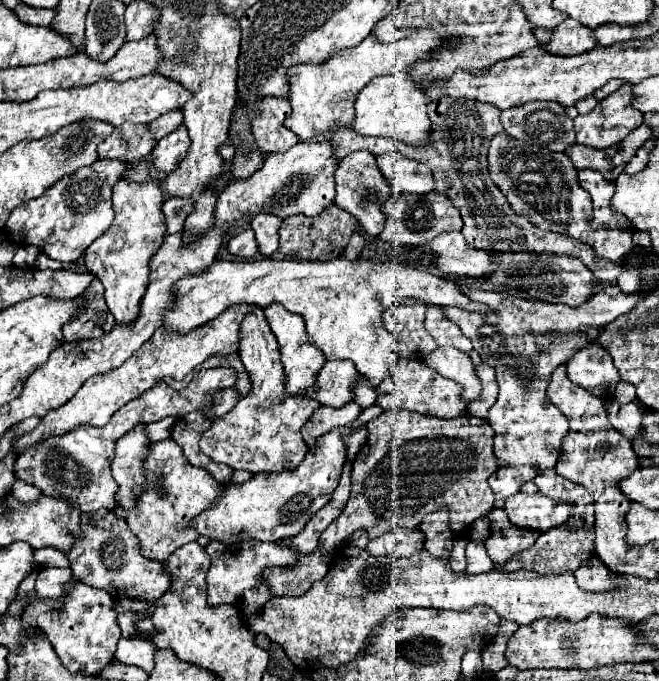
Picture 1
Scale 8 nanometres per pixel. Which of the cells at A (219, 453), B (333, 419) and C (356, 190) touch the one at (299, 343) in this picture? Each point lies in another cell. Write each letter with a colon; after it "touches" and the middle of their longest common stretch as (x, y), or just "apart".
A: touches (279, 356)
B: apart
C: apart

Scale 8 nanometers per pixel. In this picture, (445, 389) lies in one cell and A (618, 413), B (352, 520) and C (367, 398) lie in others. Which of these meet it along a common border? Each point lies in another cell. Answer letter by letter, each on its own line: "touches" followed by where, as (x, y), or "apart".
A: apart
B: touches (425, 414)
C: touches (376, 395)

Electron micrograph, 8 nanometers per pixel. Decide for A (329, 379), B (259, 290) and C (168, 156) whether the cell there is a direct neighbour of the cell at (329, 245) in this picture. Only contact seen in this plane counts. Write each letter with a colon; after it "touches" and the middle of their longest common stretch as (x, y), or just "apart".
A: apart
B: touches (314, 260)
C: apart

